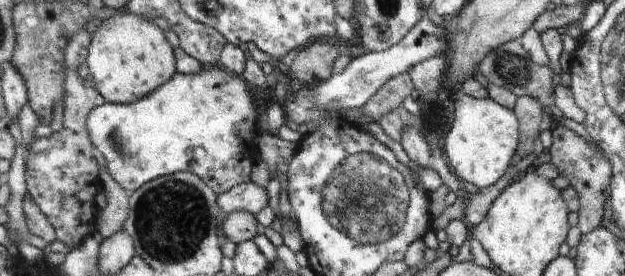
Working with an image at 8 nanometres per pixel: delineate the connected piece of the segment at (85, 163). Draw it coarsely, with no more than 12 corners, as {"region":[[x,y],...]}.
{"region":[[93,34],[68,48],[65,125],[28,155],[29,193],[78,248],[100,230],[102,166],[88,118],[108,101],[80,76]]}

